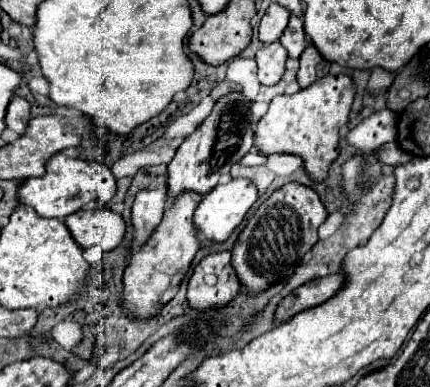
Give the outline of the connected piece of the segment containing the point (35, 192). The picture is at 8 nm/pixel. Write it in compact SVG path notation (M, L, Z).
M57 153L47 161L45 169L47 173L43 177L31 177L19 187L19 203L31 205L39 217L65 219L67 215L83 209L91 201L101 201L101 205L105 205L117 193L117 179L103 163L83 161Z

